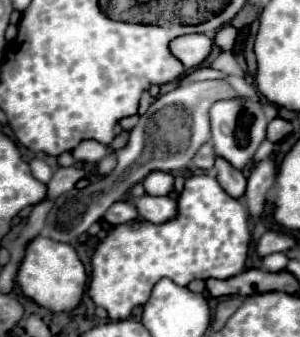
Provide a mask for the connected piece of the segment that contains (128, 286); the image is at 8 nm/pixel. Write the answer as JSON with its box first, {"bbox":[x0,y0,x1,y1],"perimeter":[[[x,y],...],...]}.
{"bbox":[88,175,250,321],"perimeter":[[[192,175],[184,183],[184,191],[176,203],[176,219],[166,223],[154,225],[146,219],[132,219],[120,225],[114,225],[106,237],[96,245],[90,263],[92,263],[92,277],[88,283],[88,295],[98,305],[104,307],[112,321],[128,319],[136,305],[144,305],[150,297],[152,287],[162,279],[168,277],[176,285],[186,287],[194,279],[228,279],[244,271],[244,263],[248,257],[250,245],[250,227],[246,209],[240,205],[238,199],[230,197],[214,175]]]}

